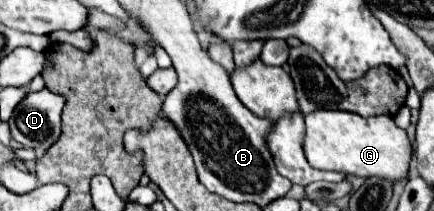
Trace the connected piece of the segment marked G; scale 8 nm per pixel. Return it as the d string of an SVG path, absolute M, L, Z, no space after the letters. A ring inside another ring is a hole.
M318 110L306 118L304 154L312 168L344 172L346 176L360 178L384 178L392 184L406 180L410 172L410 162L414 158L414 148L406 130L396 126L390 116L362 118L352 112L340 110Z

